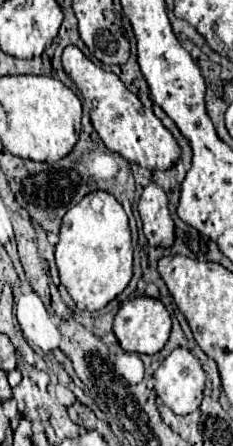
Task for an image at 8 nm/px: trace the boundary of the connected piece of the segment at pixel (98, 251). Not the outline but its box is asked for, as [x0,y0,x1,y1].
[56,191,132,311]

